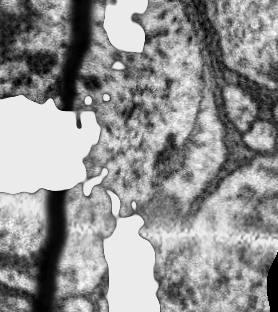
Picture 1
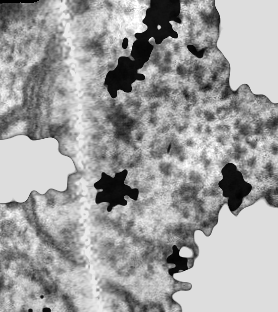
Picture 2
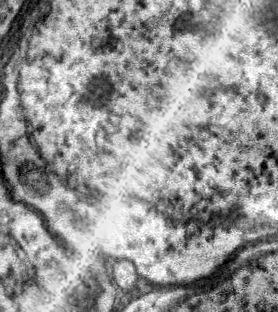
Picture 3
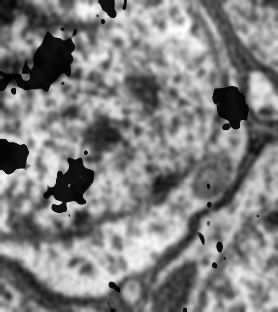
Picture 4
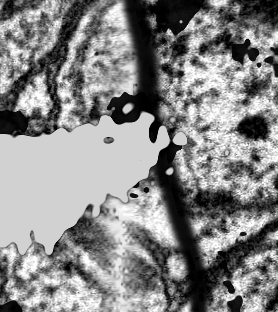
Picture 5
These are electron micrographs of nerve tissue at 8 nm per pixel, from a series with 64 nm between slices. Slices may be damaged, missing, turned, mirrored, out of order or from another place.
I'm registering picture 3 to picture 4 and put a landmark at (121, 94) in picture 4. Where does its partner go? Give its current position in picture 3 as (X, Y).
(126, 92)

